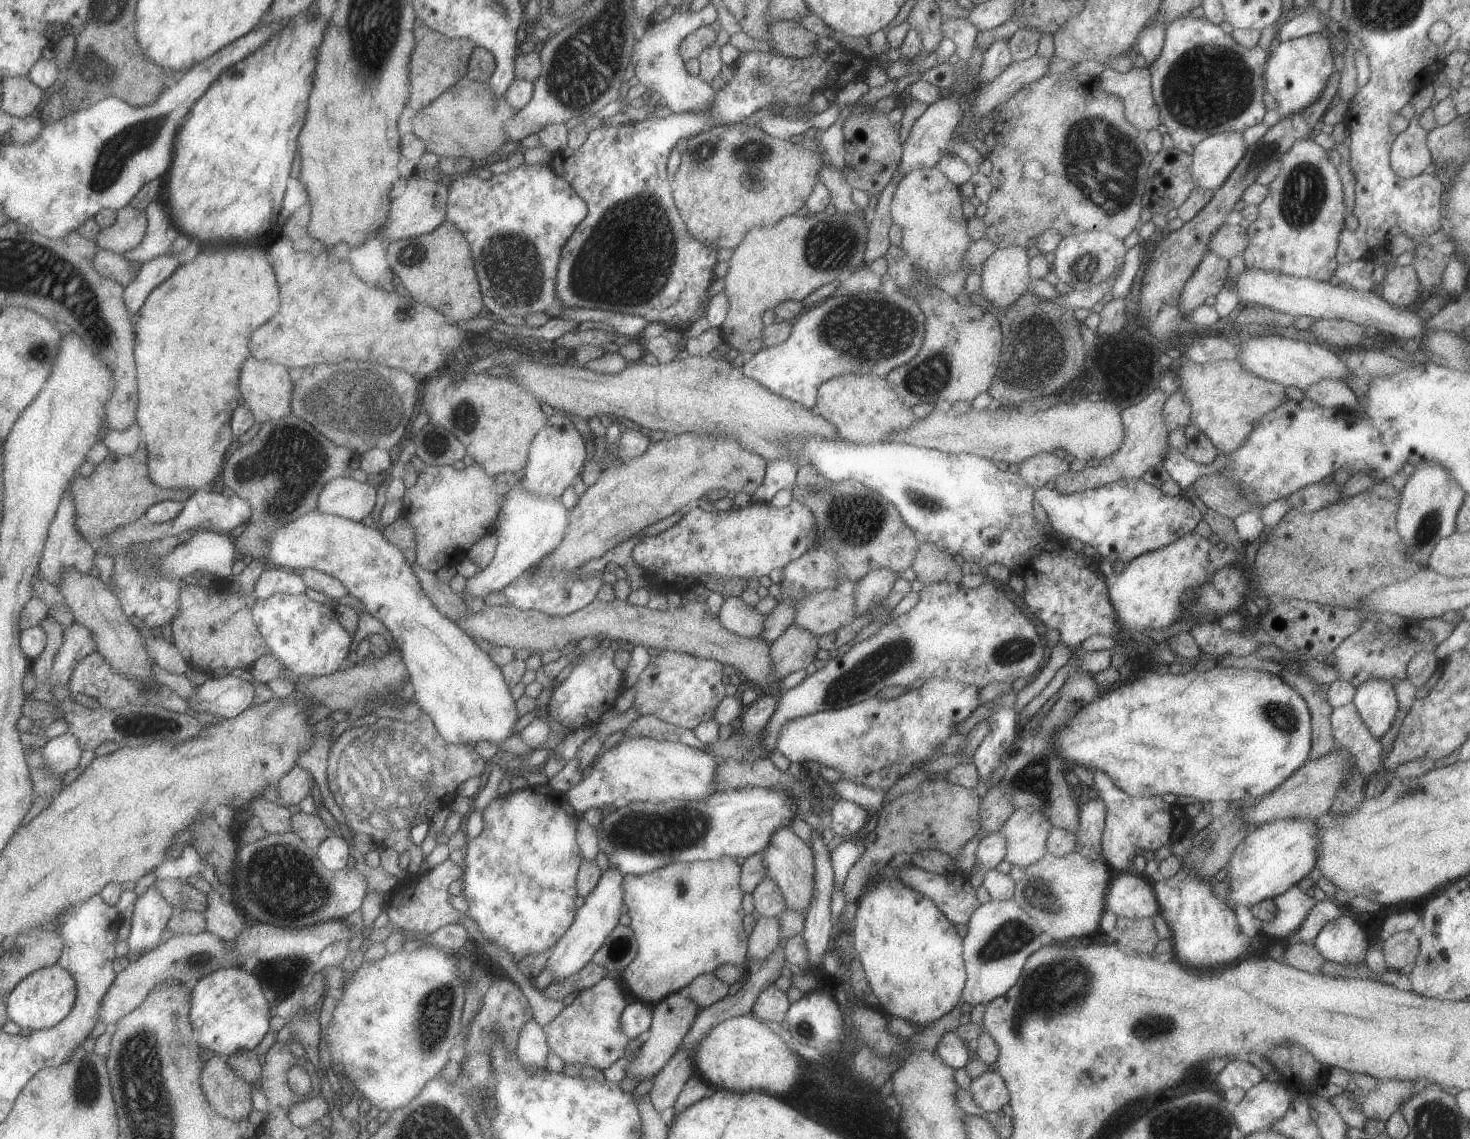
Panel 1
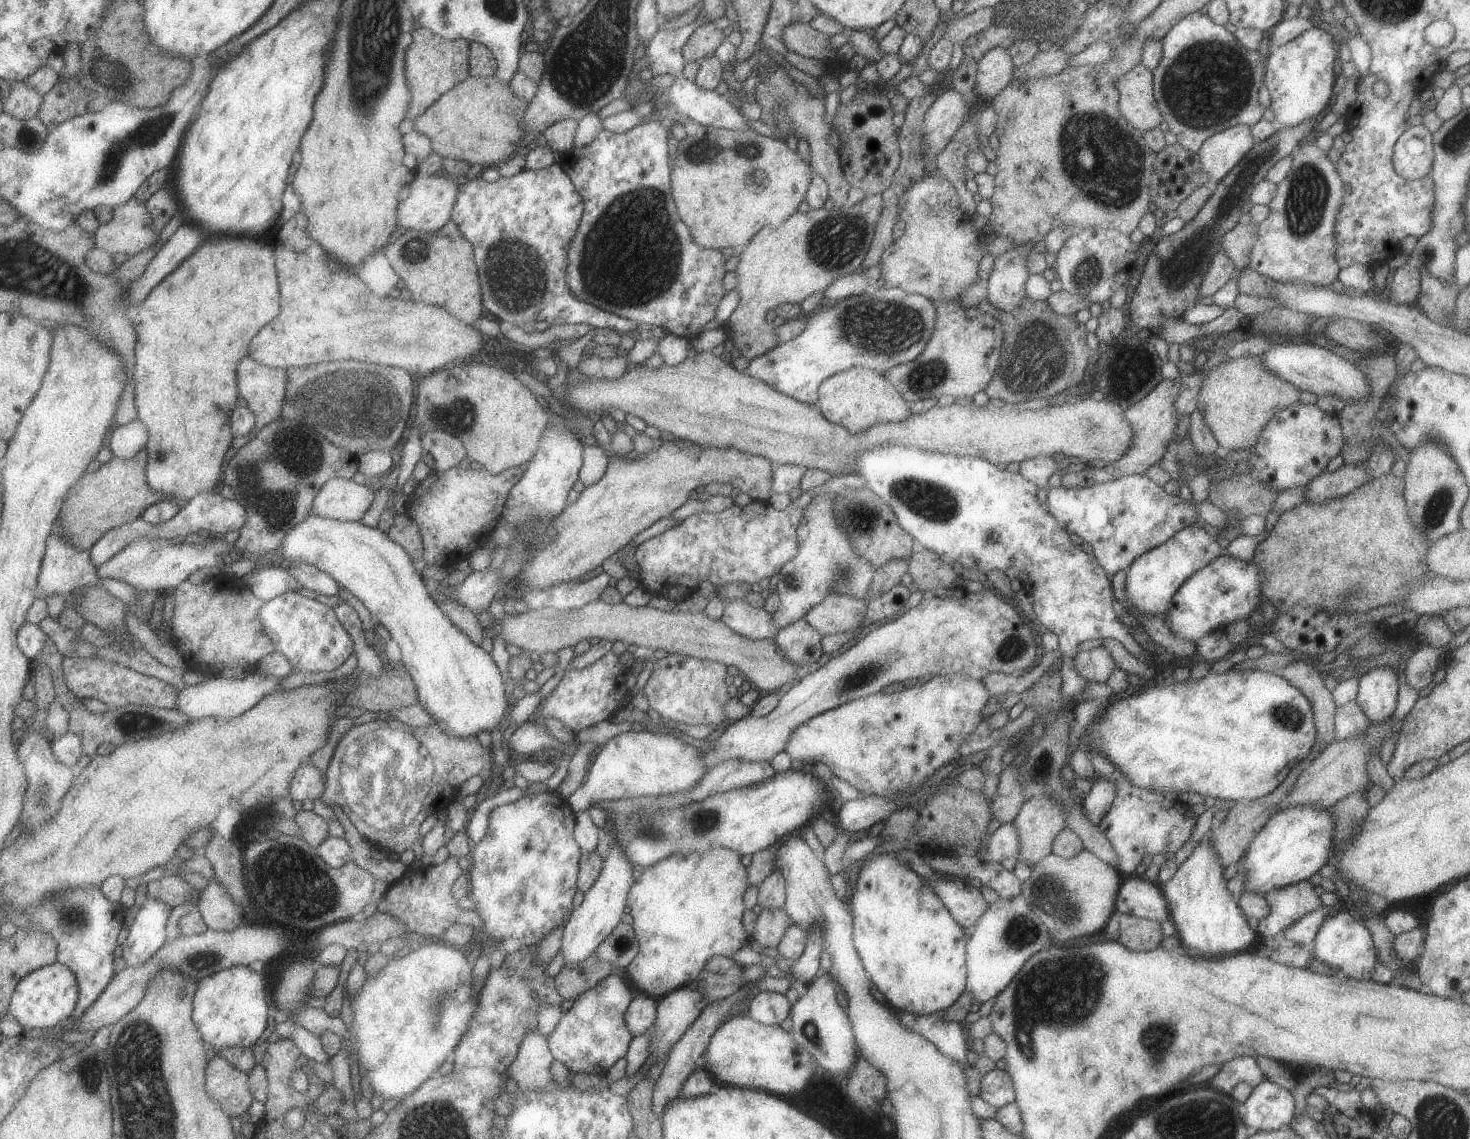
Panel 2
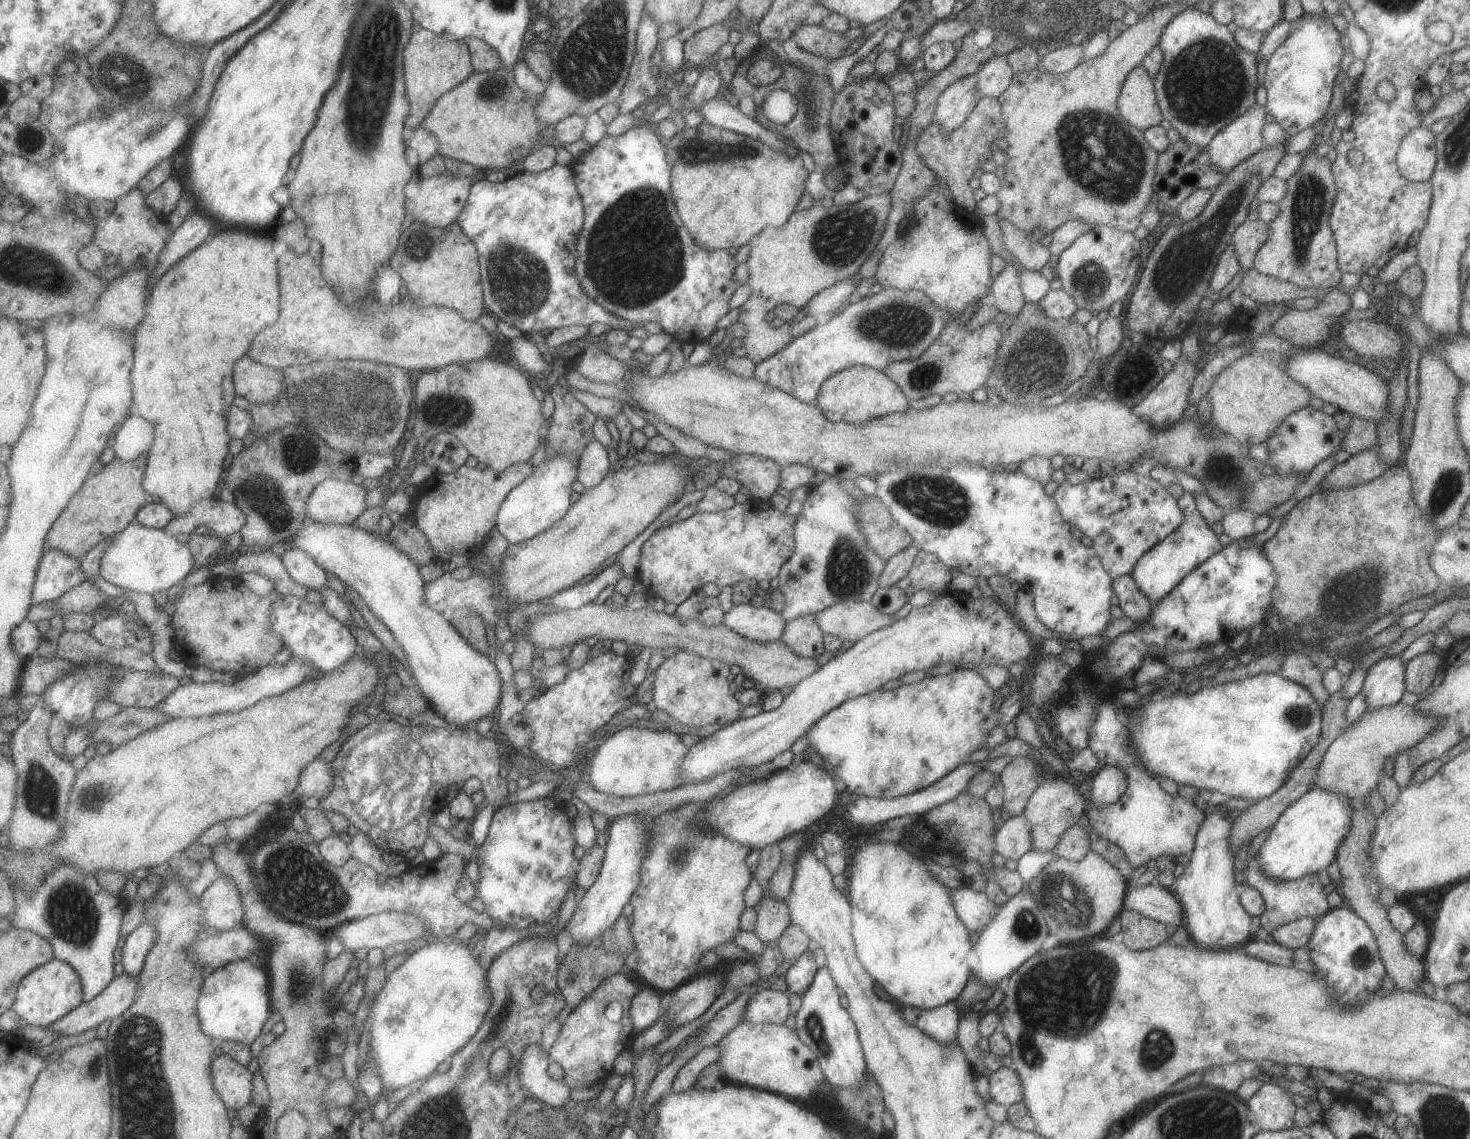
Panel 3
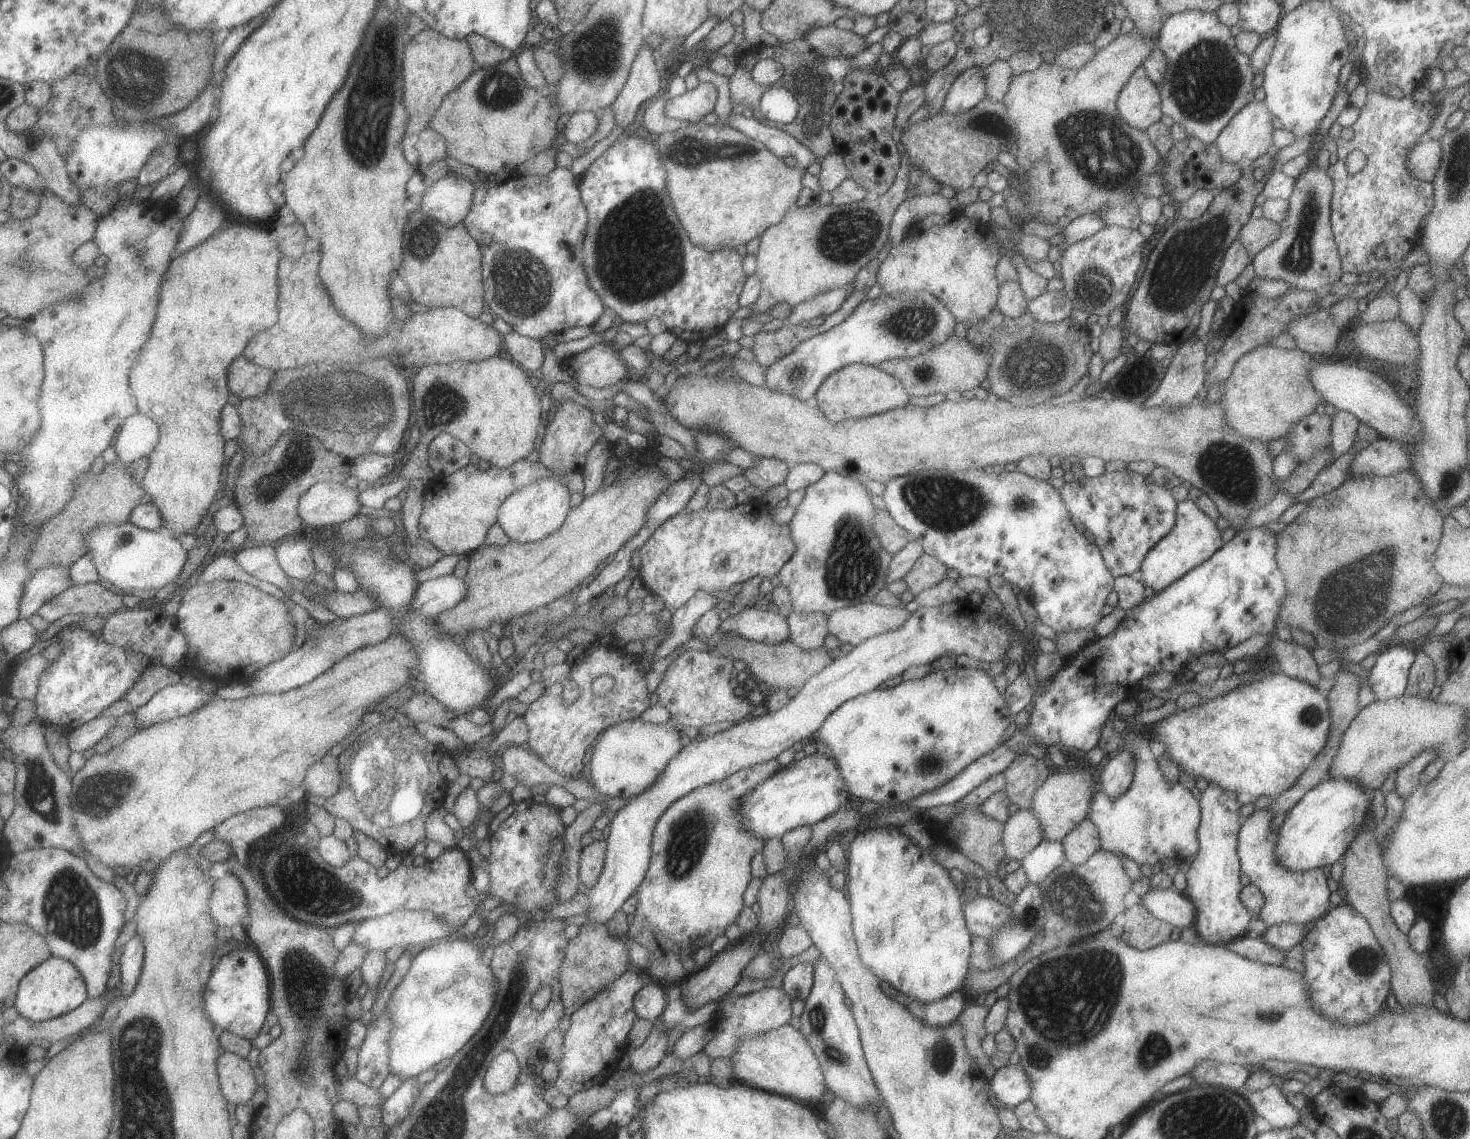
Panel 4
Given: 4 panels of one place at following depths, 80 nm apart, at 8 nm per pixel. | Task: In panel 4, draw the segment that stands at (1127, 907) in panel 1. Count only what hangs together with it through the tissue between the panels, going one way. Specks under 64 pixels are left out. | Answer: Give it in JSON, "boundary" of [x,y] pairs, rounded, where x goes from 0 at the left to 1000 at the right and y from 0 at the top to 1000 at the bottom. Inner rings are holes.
{"boundary":[[[782,780],[775,789],[775,794],[786,806],[802,816],[812,814],[813,797],[810,790],[800,781]]]}

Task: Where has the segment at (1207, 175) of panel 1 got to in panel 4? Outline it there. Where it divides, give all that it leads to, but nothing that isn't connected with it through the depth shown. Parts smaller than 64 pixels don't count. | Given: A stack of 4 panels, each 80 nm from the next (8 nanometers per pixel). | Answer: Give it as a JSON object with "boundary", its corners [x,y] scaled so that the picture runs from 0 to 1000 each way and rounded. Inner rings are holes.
{"boundary":[[[852,88],[848,93],[846,93],[846,96],[836,105],[835,111],[827,121],[825,128],[829,133],[829,139],[835,144],[847,146],[851,140],[854,140],[856,137],[861,135],[865,128],[865,114],[867,114],[865,105],[866,105],[865,98],[863,98],[859,89]]]}

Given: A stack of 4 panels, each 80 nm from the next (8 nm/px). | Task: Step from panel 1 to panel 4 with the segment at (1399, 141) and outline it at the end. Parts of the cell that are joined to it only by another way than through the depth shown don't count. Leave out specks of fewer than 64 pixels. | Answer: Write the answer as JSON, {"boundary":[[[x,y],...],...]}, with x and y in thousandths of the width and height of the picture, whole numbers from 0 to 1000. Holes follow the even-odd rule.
{"boundary":[[[967,121],[957,133],[957,149],[965,159],[973,160],[980,141],[979,124]]]}

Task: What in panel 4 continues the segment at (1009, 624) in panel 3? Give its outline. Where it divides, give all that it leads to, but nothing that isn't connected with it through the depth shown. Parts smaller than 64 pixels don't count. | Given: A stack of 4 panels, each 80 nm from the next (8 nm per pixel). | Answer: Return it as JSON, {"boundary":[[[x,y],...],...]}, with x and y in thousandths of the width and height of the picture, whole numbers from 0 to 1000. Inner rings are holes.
{"boundary":[[[659,525],[640,532],[624,533],[612,551],[593,558],[580,569],[579,572],[565,579],[565,583],[563,583],[542,605],[542,609],[537,613],[533,622],[520,625],[518,629],[510,629],[476,651],[470,649],[467,655],[461,660],[461,664],[455,667],[451,680],[447,681],[447,687],[443,692],[427,702],[424,709],[416,716],[412,729],[410,764],[405,778],[399,783],[399,801],[397,803],[399,806],[399,811],[412,812],[427,788],[432,786],[443,753],[444,725],[455,706],[472,693],[493,685],[503,675],[527,666],[542,651],[547,652],[552,650],[559,634],[573,616],[597,605],[602,597],[613,593],[618,586],[633,584],[640,576],[651,578],[656,575],[671,582],[684,580],[684,574],[688,559],[690,559],[690,551],[685,542],[677,537],[669,537]],[[680,543],[683,544],[681,550],[678,548]]]}

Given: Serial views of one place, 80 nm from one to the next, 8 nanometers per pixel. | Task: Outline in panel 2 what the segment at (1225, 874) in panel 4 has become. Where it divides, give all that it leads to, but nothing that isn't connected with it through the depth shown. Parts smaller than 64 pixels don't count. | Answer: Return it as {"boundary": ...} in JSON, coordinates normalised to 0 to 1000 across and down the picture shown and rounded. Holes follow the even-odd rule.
{"boundary":[[[817,737],[809,752],[794,774],[788,777],[793,790],[796,807],[804,829],[811,838],[826,840],[837,838],[850,832],[854,825],[853,816],[850,815],[847,803],[832,771],[833,760],[822,737]]]}

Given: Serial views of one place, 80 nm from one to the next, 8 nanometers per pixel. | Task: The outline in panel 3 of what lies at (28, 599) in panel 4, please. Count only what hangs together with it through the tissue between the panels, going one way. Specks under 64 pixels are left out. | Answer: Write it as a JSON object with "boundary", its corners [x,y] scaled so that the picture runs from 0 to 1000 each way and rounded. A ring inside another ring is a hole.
{"boundary":[[[41,483],[31,485],[26,499],[21,534],[39,527],[47,517],[61,508],[55,500],[55,494],[55,491],[45,487]]]}

